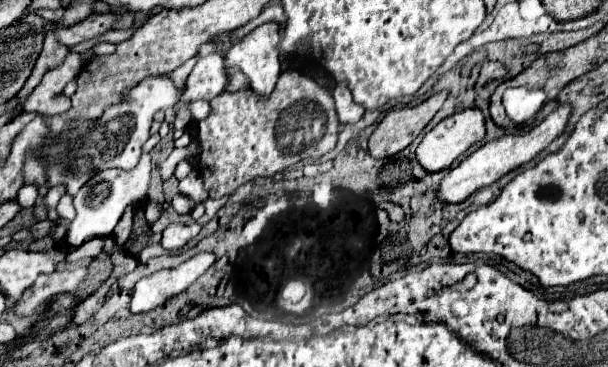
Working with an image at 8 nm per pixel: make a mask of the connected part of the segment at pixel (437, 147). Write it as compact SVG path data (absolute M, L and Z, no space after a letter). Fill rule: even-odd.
M474 107L464 109L460 113L454 113L446 119L442 119L432 131L428 131L416 149L416 157L424 169L444 171L454 163L456 157L460 157L464 151L468 151L474 143L482 141L484 135L486 135L486 123L484 123L482 111L474 109Z

